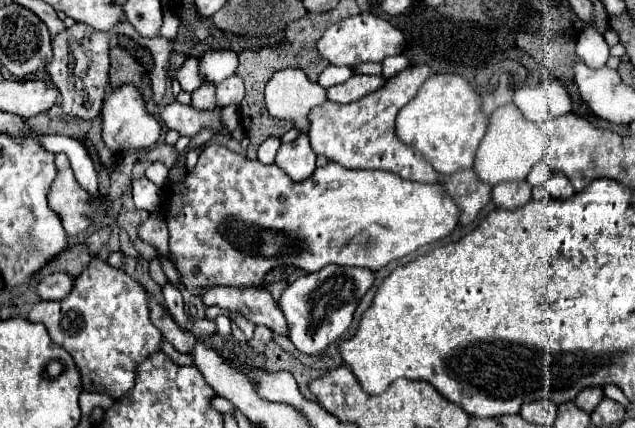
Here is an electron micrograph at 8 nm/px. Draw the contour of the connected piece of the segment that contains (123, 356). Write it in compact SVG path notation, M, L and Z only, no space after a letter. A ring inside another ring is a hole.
M98 256L88 264L88 268L76 278L74 292L68 294L60 302L38 302L30 314L30 322L42 322L50 334L50 338L62 346L66 352L70 352L76 360L76 366L82 372L82 386L88 392L100 392L108 394L110 398L118 400L124 394L128 394L136 384L136 370L138 364L142 364L152 354L160 352L162 348L162 334L150 320L150 306L148 306L148 290L134 278L130 278L124 270L112 268L106 260L100 260Z

